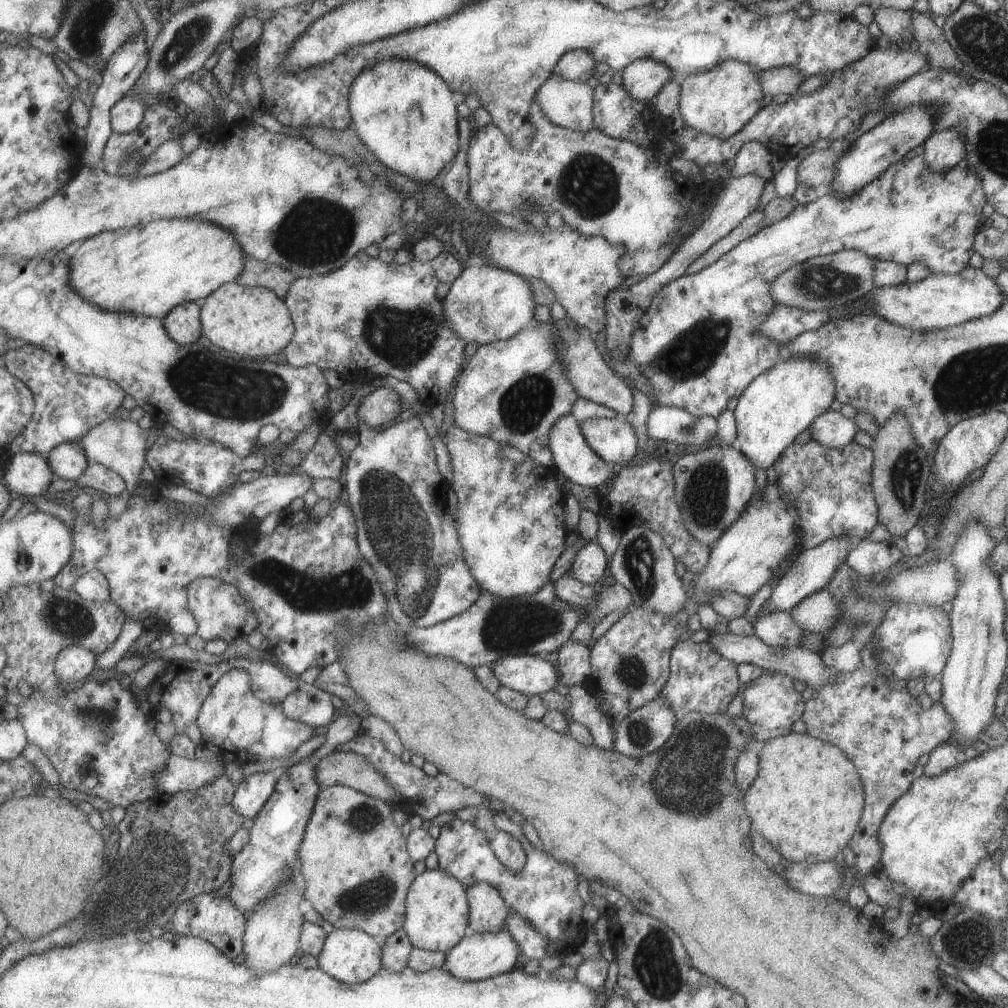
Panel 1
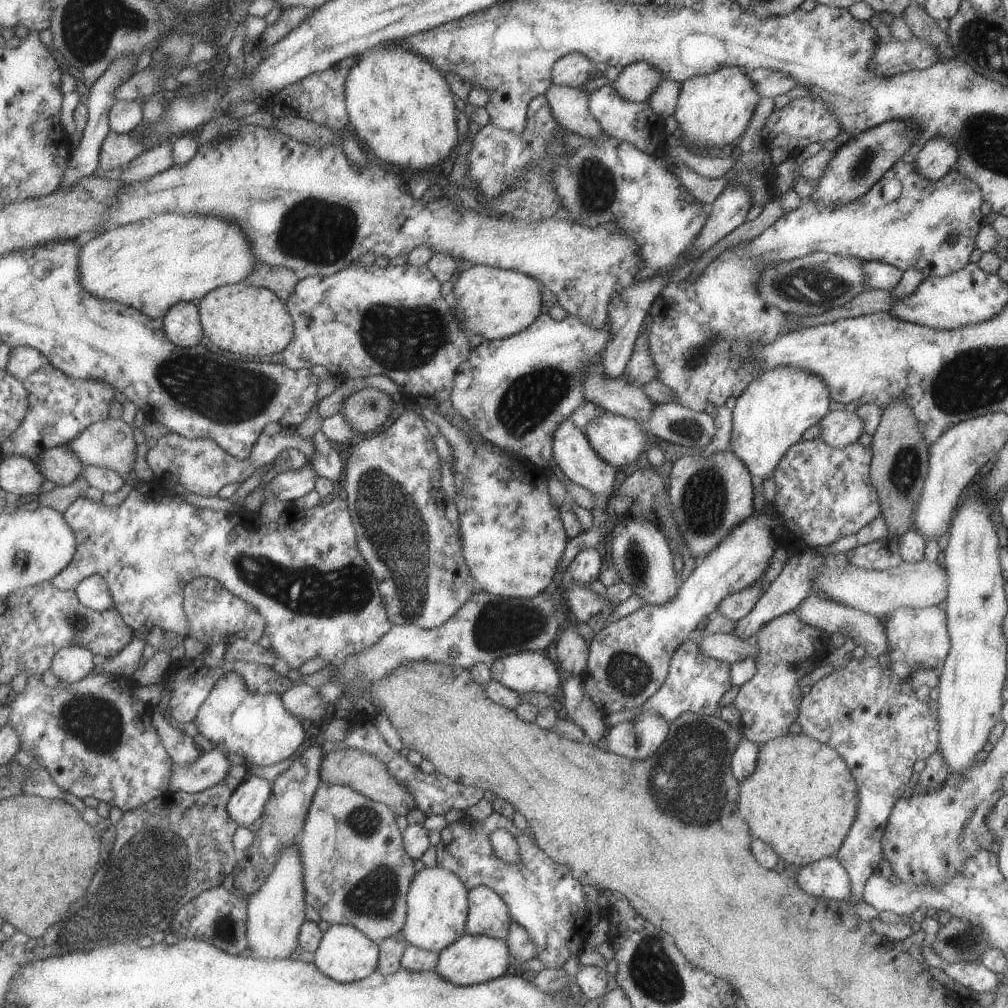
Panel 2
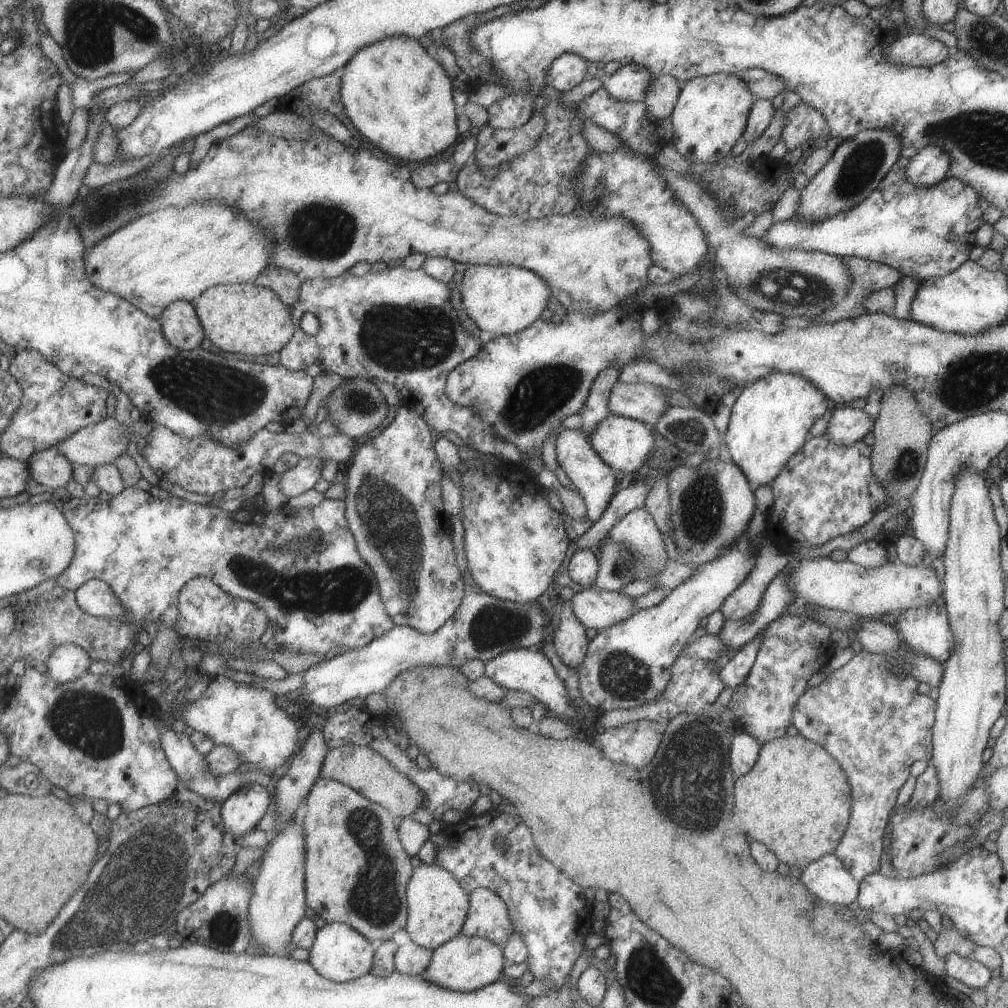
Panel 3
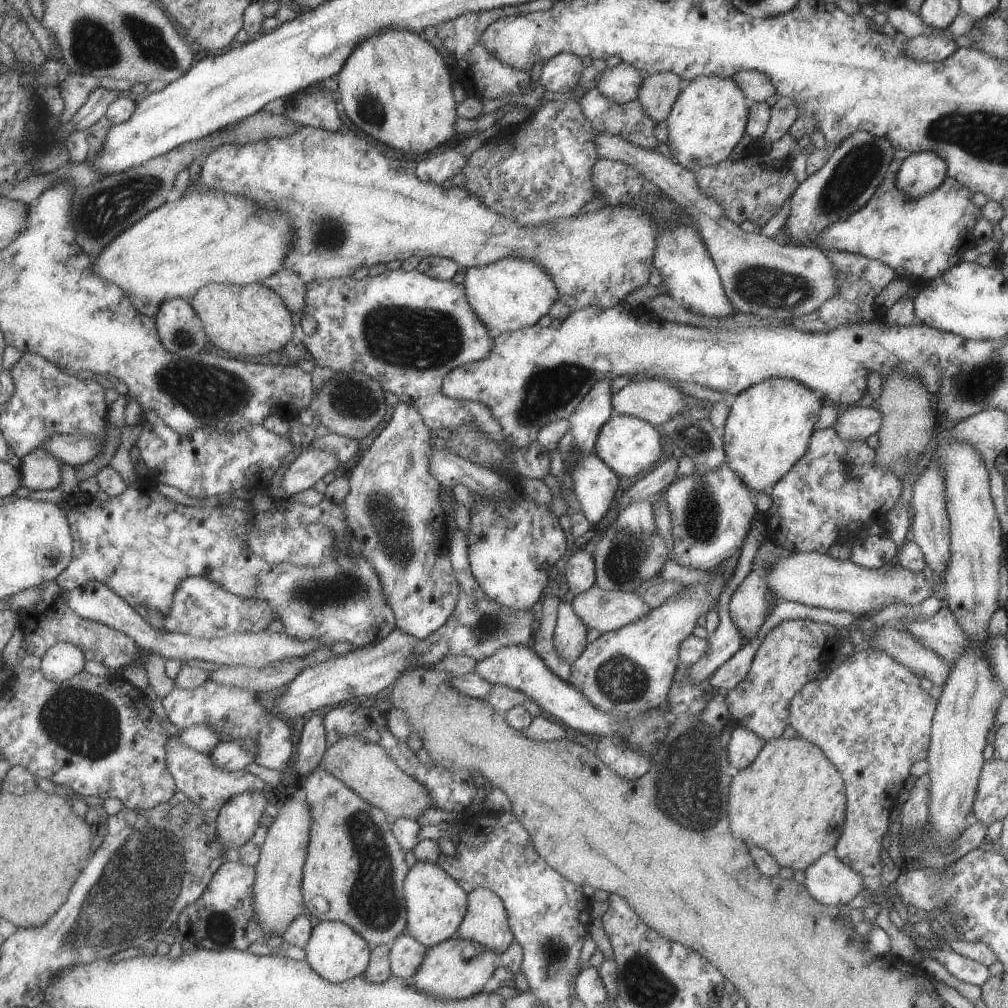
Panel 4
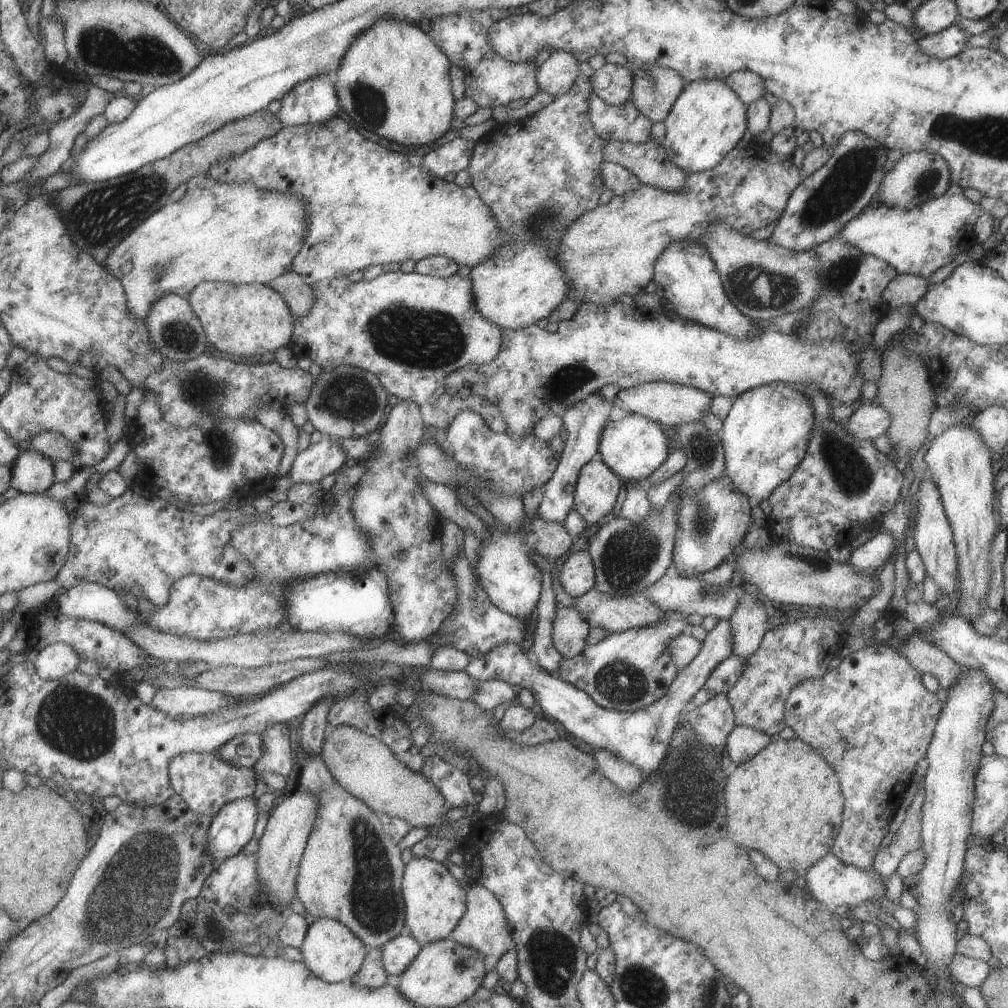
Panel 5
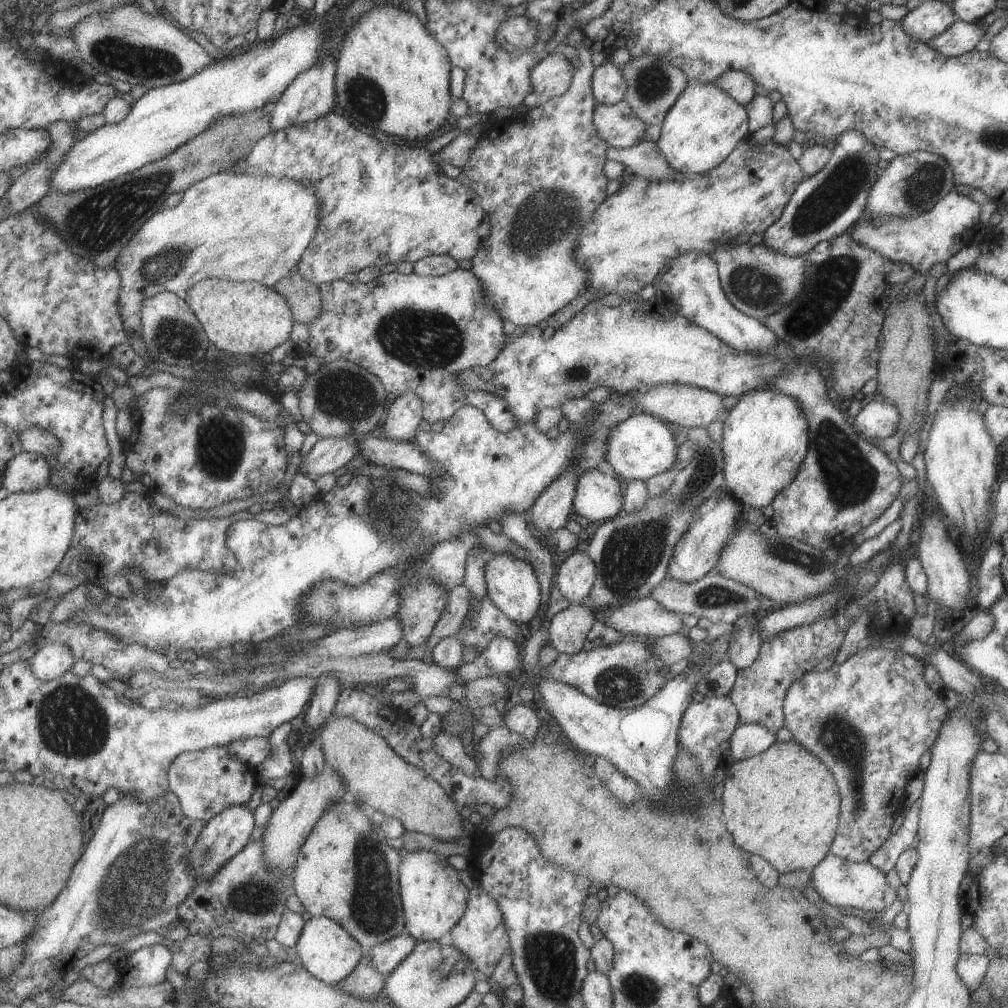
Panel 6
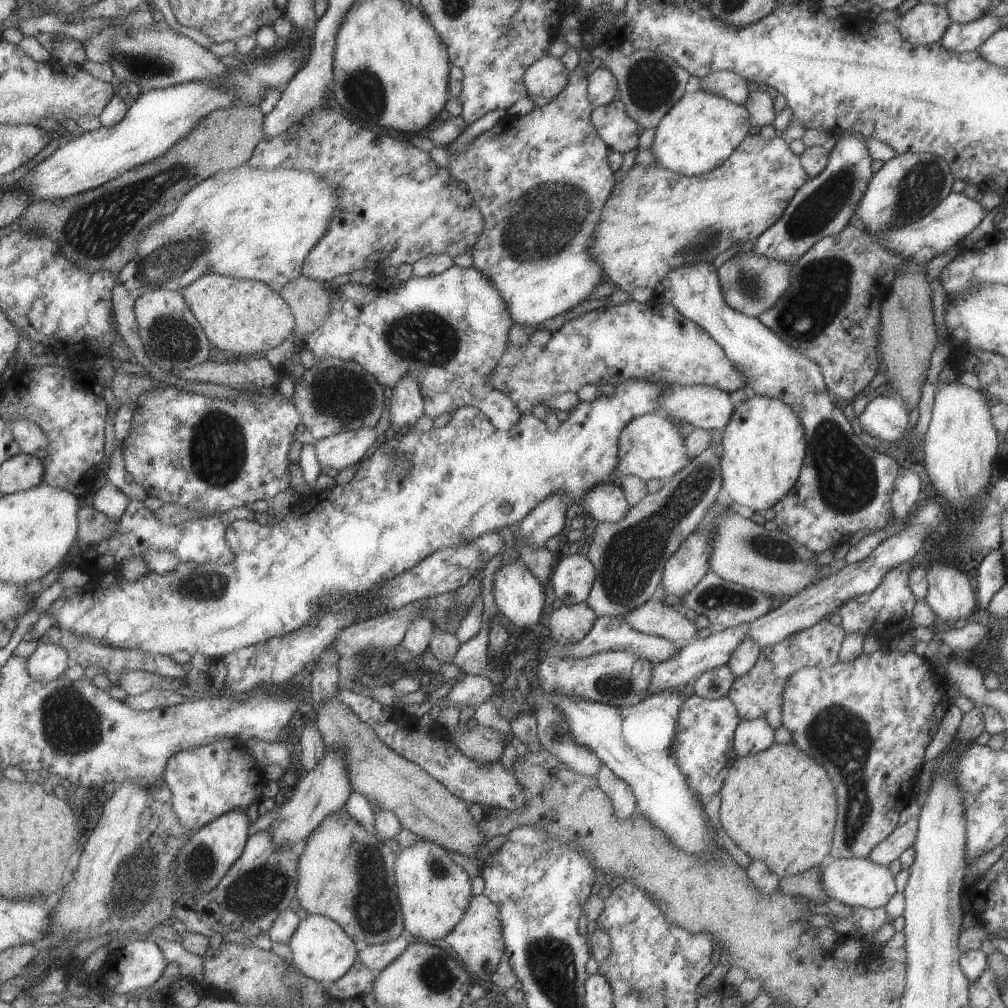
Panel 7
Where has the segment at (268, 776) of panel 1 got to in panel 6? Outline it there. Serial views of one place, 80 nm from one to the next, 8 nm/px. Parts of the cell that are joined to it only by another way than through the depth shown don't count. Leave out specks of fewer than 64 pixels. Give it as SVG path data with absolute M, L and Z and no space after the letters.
M246 804L228 806L207 823L191 853L193 862L190 868L198 872L198 884L205 879L214 879L215 873L221 866L225 865L241 848L245 848L253 828L255 828L253 811L251 812Z

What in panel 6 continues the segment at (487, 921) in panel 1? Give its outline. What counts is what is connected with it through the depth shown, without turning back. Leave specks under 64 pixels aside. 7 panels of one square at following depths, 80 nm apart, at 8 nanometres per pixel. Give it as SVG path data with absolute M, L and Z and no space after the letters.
M478 884L468 890L463 916L451 927L444 940L469 958L479 978L490 977L500 956L509 950L501 911L497 903Z

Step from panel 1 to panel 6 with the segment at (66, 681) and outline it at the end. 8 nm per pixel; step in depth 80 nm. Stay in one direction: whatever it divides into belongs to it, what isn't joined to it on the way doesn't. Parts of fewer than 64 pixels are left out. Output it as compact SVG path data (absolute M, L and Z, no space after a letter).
M60 642L46 644L31 659L35 674L44 681L52 681L71 671L77 661L72 648Z

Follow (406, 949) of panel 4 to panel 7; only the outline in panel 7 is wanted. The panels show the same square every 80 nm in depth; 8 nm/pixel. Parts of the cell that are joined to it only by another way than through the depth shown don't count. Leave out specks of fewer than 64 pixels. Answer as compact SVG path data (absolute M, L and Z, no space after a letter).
M404 934L378 945L358 945L357 961L361 961L374 975L393 962L409 944Z

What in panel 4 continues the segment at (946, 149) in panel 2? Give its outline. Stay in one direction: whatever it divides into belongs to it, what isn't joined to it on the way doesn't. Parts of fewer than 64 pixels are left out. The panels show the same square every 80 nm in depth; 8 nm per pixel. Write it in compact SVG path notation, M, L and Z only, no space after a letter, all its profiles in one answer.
M933 151L910 153L903 159L896 172L896 187L905 193L909 200L922 197L922 194L931 192L943 182L946 177L946 165L946 162Z

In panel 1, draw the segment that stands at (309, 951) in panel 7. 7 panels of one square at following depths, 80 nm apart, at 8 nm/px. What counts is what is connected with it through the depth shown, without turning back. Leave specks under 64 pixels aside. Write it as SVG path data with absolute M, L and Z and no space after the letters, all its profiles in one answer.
M334 929L325 938L318 955L317 967L335 981L355 985L381 971L382 946L377 938L358 929Z

